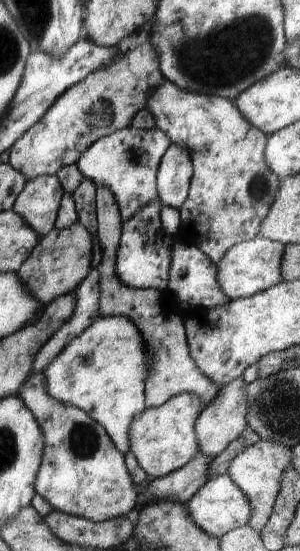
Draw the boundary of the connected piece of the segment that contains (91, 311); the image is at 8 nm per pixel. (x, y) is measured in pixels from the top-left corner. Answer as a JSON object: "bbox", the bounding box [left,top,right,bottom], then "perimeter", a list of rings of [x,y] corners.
{"bbox":[31,268,100,373],"perimeter":[[[91,268],[87,279],[75,289],[74,293],[76,295],[74,315],[43,345],[42,351],[36,356],[31,373],[43,373],[65,347],[99,318],[100,273],[97,268]]]}

